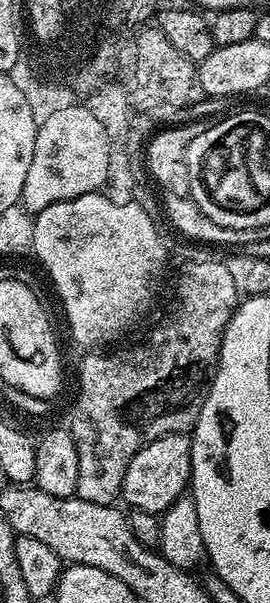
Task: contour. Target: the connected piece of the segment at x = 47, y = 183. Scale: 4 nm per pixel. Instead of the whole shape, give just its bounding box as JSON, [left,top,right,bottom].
[20,104,110,212]

